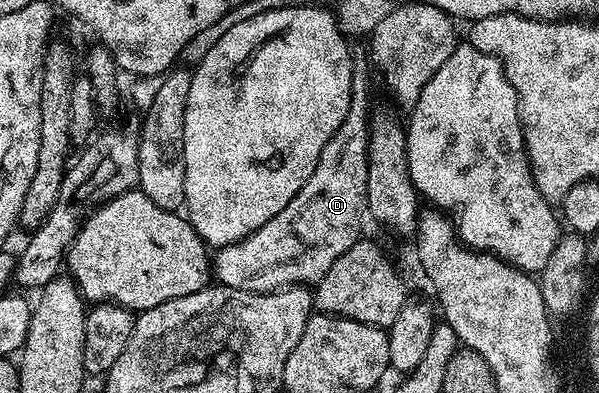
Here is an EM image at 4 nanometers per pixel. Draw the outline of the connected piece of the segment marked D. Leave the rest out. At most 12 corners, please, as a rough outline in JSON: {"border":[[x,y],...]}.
{"border":[[371,58],[291,203],[216,251],[220,285],[315,284],[360,241]]}

